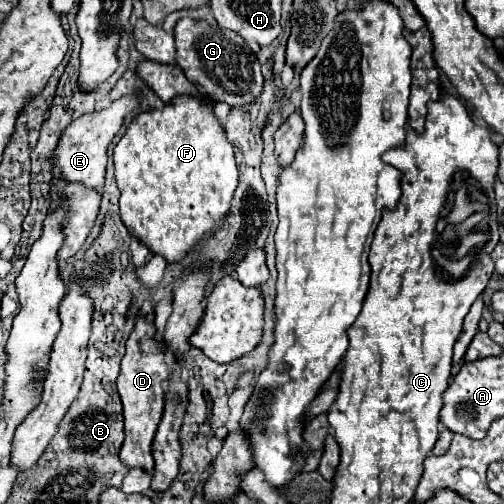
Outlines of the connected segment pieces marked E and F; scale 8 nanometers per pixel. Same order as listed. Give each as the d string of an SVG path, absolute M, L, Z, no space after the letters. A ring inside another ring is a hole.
M123 96L119 100L115 100L109 108L103 108L99 112L91 112L85 114L77 120L73 120L61 134L59 138L59 146L53 150L53 166L55 172L67 180L67 182L79 182L87 188L93 190L101 190L103 182L105 182L105 166L107 166L107 146L111 144L111 140L117 136L123 118L137 108L139 102L135 100L135 96Z
M183 94L175 96L163 110L137 114L115 146L113 158L121 190L121 220L151 248L153 254L161 254L167 262L181 260L203 234L213 232L221 224L221 218L231 208L231 198L237 188L237 164L225 128L213 114L213 106L207 104L207 98Z

